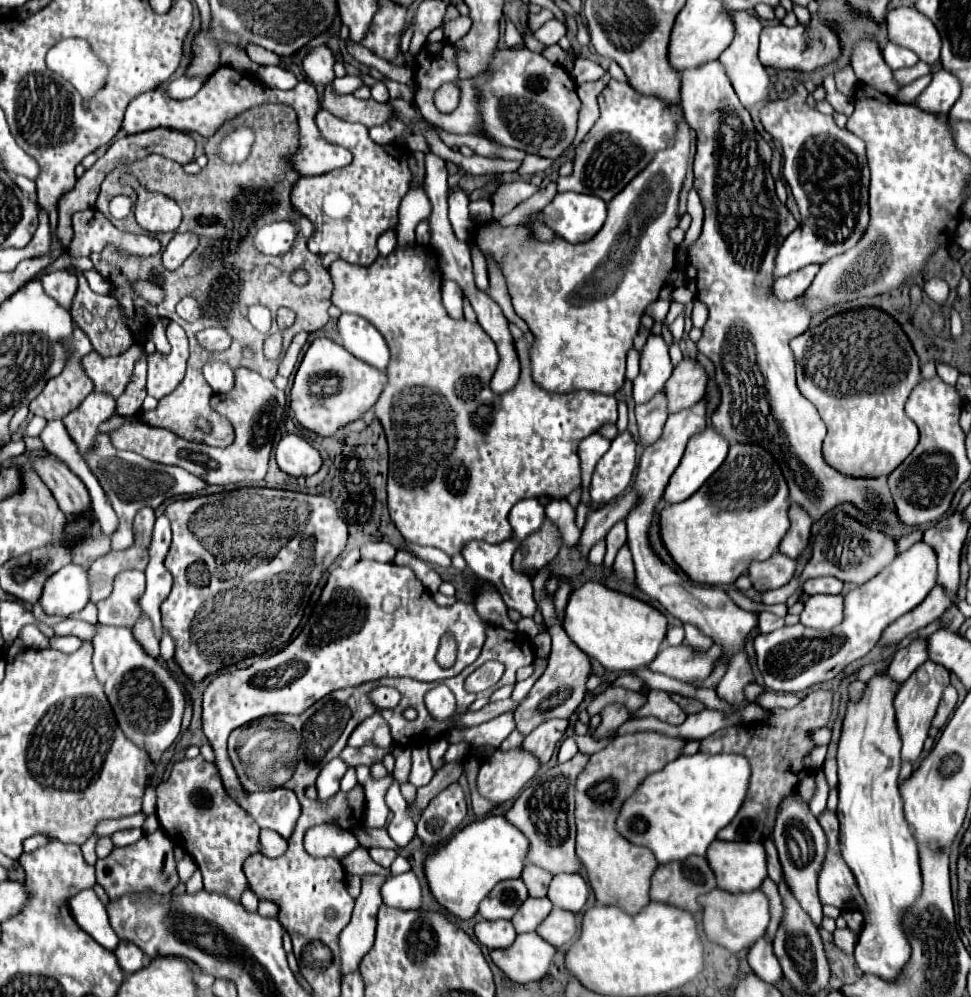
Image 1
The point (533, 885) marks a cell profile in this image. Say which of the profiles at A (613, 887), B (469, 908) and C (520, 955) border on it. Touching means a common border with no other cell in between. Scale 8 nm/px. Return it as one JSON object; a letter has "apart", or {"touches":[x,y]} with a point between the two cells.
{"A":"apart","B":{"touches":[522,870]},"C":"apart"}

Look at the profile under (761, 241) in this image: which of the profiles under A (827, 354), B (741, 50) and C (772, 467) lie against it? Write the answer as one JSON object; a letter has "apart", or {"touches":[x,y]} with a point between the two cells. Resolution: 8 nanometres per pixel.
{"A":{"touches":[820,415]},"B":{"touches":[732,85]},"C":{"touches":[773,460]}}

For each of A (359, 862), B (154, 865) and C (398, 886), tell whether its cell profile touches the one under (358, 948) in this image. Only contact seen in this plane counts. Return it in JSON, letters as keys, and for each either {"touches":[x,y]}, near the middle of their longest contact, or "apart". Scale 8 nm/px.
{"A":{"touches":[376,873]},"B":"apart","C":{"touches":[380,891]}}

